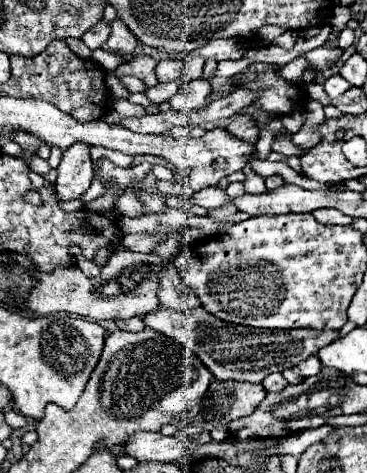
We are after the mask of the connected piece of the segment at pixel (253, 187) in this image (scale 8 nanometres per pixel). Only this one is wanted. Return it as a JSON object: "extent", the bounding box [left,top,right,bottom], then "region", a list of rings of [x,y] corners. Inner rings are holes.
{"extent":[243,161,268,194],"region":[[[249,161],[243,168],[243,172],[247,178],[243,183],[245,192],[249,192],[250,194],[262,194],[268,191],[265,186],[265,179],[253,172]]]}

